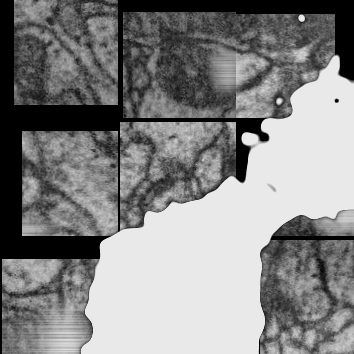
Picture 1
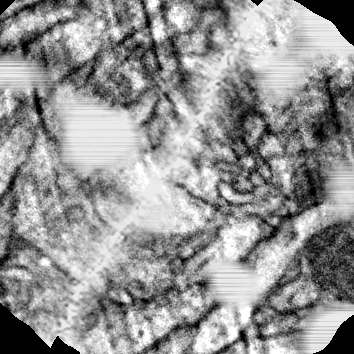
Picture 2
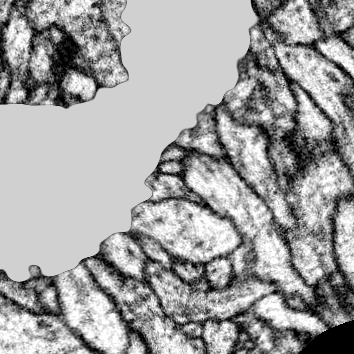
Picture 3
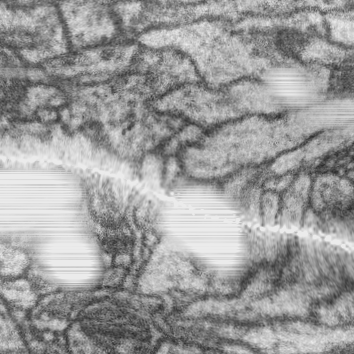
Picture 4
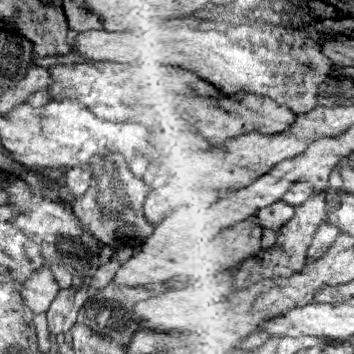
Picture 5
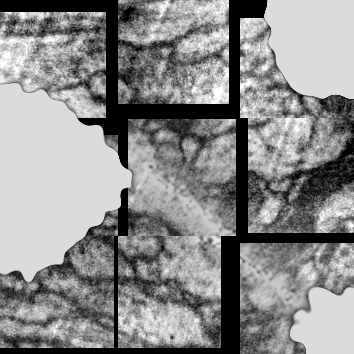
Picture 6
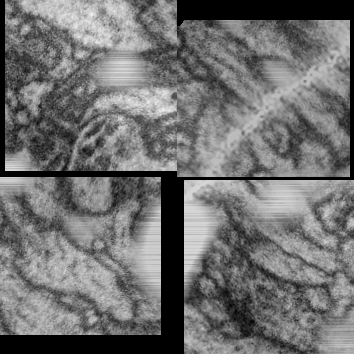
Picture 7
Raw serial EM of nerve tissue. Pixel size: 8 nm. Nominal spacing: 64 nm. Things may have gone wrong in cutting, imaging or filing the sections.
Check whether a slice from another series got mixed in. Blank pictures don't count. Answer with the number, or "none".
1

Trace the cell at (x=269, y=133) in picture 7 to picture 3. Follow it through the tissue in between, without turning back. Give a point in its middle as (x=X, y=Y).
(x=188, y=273)

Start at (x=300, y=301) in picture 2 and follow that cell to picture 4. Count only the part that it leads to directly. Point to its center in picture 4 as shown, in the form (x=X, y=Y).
(x=169, y=351)

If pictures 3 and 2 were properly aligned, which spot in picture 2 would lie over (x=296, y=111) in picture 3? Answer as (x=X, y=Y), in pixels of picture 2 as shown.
(x=86, y=85)

